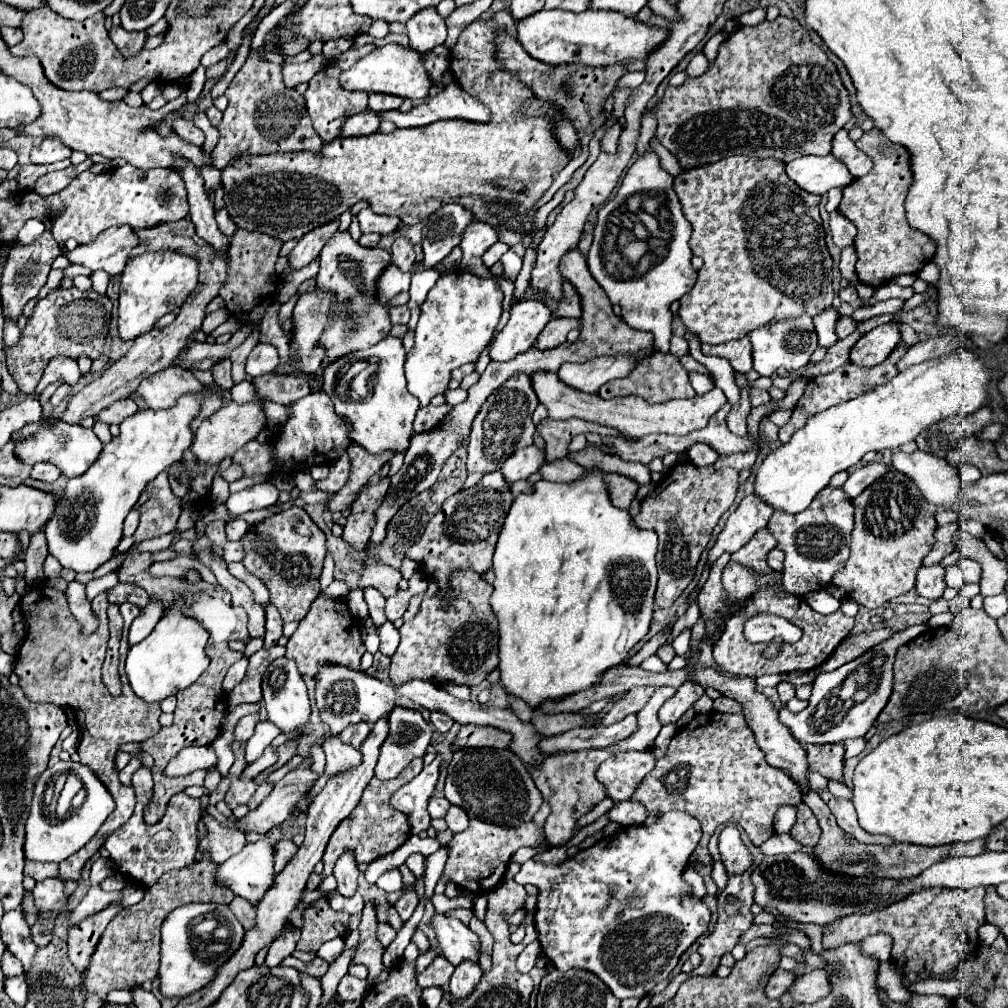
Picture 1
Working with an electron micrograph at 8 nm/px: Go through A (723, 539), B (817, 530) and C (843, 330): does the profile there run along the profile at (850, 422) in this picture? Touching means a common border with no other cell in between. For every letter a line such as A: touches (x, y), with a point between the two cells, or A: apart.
A: touches (764, 500)
B: touches (805, 507)
C: apart

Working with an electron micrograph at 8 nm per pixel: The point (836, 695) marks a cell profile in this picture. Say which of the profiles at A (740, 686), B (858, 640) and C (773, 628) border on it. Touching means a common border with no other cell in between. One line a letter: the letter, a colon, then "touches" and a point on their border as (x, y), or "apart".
A: touches (789, 729)
B: touches (860, 654)
C: apart

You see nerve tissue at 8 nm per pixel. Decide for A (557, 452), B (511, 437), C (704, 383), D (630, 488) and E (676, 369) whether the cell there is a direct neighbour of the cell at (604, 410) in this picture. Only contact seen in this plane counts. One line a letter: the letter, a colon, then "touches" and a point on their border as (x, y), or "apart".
A: touches (586, 420)
B: touches (534, 390)
C: touches (706, 392)
D: apart
E: touches (610, 396)

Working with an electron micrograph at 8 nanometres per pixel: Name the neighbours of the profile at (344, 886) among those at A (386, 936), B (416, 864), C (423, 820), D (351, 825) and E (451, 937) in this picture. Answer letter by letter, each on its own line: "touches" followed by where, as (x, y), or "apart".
A: apart
B: apart
C: apart
D: touches (340, 855)
E: apart

